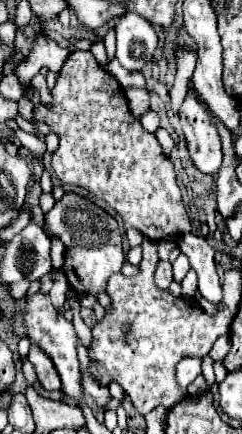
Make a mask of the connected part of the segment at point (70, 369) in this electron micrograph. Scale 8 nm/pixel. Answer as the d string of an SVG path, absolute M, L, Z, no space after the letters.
M37 292L37 294L27 294L25 300L25 310L23 310L23 324L27 328L25 336L29 338L31 344L43 348L43 352L51 358L55 370L59 372L61 378L61 388L69 398L75 398L79 404L83 404L81 400L81 382L79 382L79 360L77 360L77 334L73 330L73 324L69 324L61 314L57 314L57 310L53 308L49 294Z

